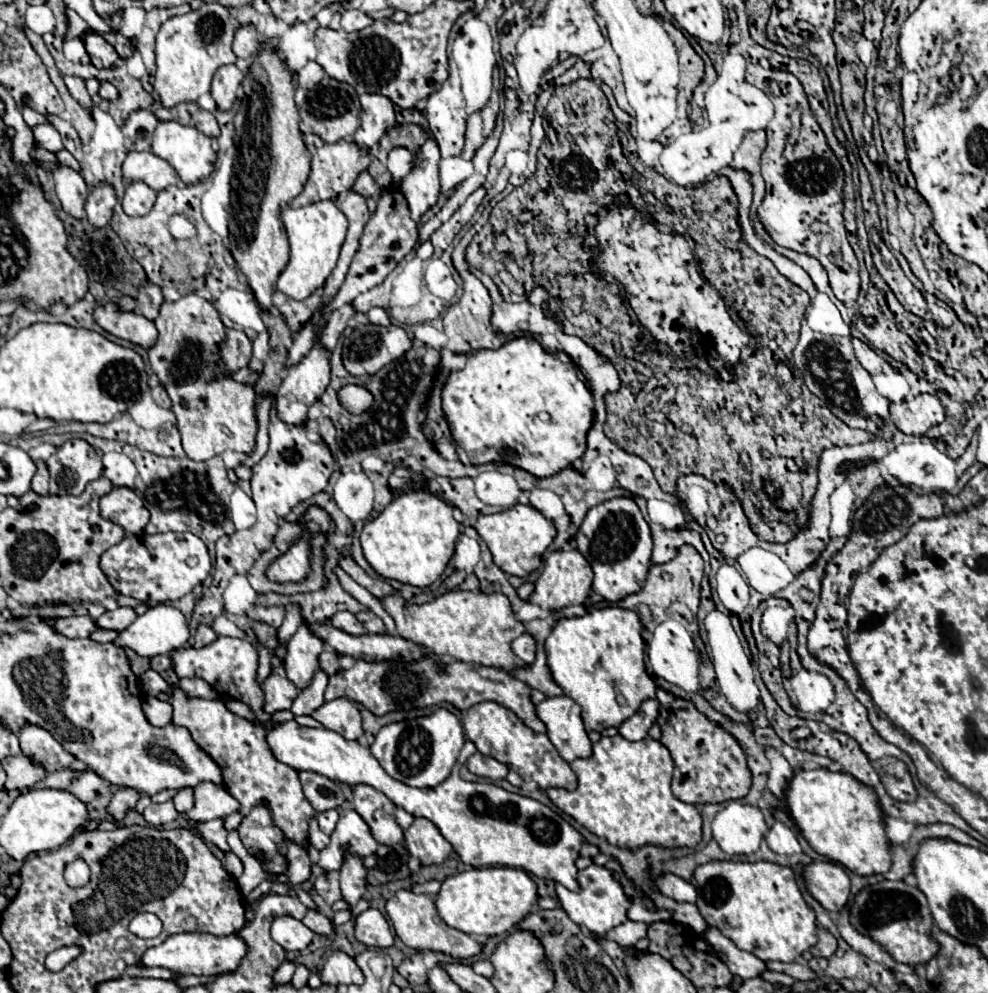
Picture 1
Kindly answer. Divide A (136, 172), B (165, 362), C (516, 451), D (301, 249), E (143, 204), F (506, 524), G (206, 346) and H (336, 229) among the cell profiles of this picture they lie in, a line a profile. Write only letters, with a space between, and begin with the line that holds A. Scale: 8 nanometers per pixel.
A
B G
C
D H
E
F

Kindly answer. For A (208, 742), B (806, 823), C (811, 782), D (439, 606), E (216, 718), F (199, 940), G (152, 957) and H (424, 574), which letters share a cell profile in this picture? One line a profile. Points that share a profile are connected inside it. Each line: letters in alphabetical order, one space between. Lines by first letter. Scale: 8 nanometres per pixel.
A E
B C
D
F G
H

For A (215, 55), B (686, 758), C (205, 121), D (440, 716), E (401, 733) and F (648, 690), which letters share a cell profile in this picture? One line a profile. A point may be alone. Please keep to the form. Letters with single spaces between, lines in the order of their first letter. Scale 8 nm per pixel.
A
B
C
D E
F

